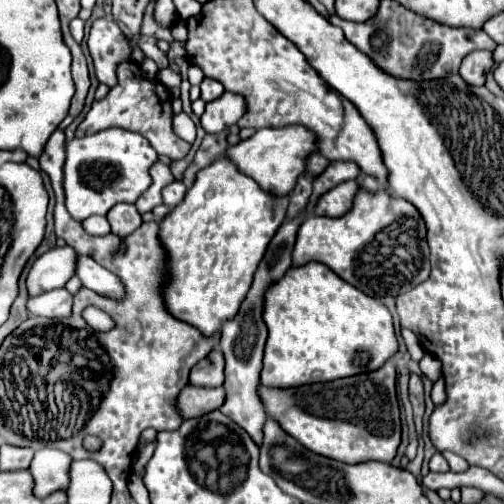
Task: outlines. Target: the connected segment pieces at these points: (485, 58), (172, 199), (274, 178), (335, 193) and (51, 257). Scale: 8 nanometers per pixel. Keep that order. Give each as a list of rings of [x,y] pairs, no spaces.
[[[471,51],[461,63],[459,75],[469,83],[469,85],[483,85],[485,75],[493,67],[495,61],[491,61],[491,51]]]
[[[181,181],[169,183],[169,185],[163,189],[163,203],[169,205],[169,207],[175,207],[177,203],[181,203],[185,191],[187,191],[187,187],[183,187]]]
[[[279,127],[279,129],[259,129],[253,137],[239,141],[229,147],[225,157],[233,161],[237,169],[255,179],[263,191],[275,197],[287,195],[295,187],[297,175],[305,167],[305,157],[315,151],[315,137],[305,127]]]
[[[343,181],[339,183],[337,187],[329,189],[327,193],[323,193],[315,207],[313,207],[313,213],[315,215],[327,215],[327,217],[339,217],[339,215],[345,215],[349,209],[351,209],[351,203],[353,203],[353,197],[357,193],[357,181]]]
[[[69,245],[53,247],[51,251],[43,253],[31,265],[25,281],[29,297],[37,297],[45,291],[65,287],[65,283],[75,275],[75,259],[77,253]]]

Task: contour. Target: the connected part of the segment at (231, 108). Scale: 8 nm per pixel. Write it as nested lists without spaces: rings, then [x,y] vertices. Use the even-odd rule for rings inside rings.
[[[225,91],[219,99],[213,99],[211,103],[207,103],[205,113],[201,117],[201,125],[207,133],[219,133],[235,125],[245,111],[247,107],[245,107],[243,95]]]

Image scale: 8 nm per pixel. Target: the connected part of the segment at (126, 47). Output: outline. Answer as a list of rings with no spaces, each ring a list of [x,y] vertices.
[[[97,19],[89,35],[89,53],[93,57],[95,75],[101,83],[113,87],[117,83],[115,69],[121,61],[131,59],[131,43],[113,19]]]

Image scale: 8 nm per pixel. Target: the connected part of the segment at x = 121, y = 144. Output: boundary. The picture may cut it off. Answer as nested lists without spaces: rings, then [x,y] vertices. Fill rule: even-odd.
[[[105,129],[83,139],[71,139],[67,143],[67,161],[63,167],[63,189],[69,215],[83,221],[91,215],[105,215],[115,203],[135,203],[151,185],[149,167],[155,161],[157,153],[147,139],[125,129]]]

